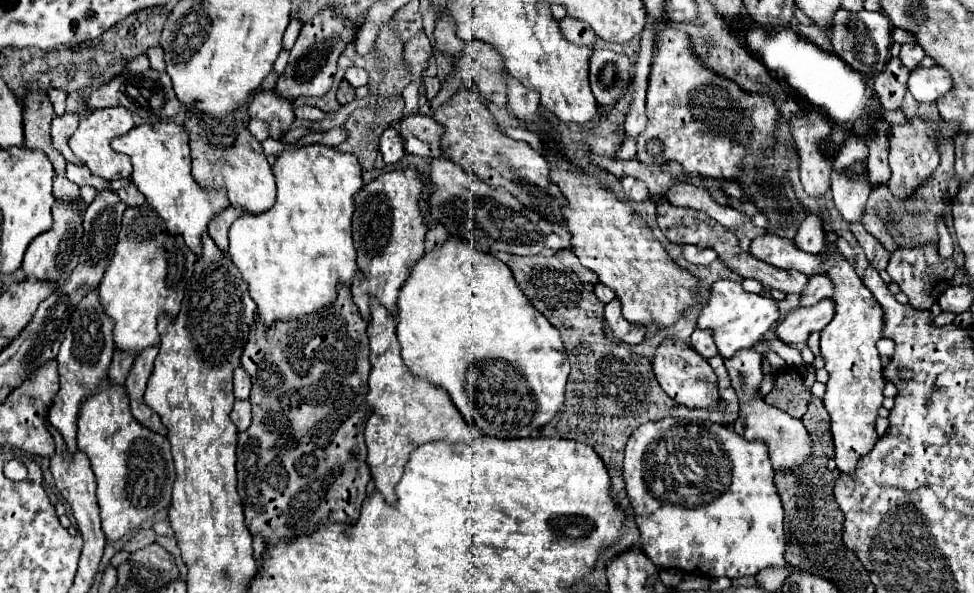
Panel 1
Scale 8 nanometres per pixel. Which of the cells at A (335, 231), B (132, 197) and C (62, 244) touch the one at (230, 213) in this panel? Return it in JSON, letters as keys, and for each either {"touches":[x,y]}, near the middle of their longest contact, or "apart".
{"A":{"touches":[229,230]},"B":"apart","C":"apart"}

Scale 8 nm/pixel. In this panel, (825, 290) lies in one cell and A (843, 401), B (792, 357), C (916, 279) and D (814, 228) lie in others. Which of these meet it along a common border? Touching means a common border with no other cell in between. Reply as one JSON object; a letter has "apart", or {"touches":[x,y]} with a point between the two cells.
{"A":{"touches":[828,277]},"B":"apart","C":"apart","D":"apart"}

